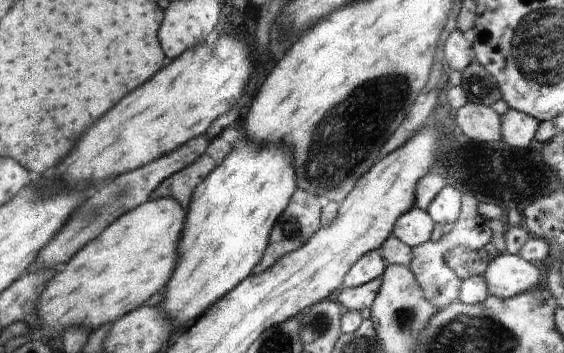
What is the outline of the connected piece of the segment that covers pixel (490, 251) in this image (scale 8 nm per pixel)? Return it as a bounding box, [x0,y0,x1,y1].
[448,230,506,279]

